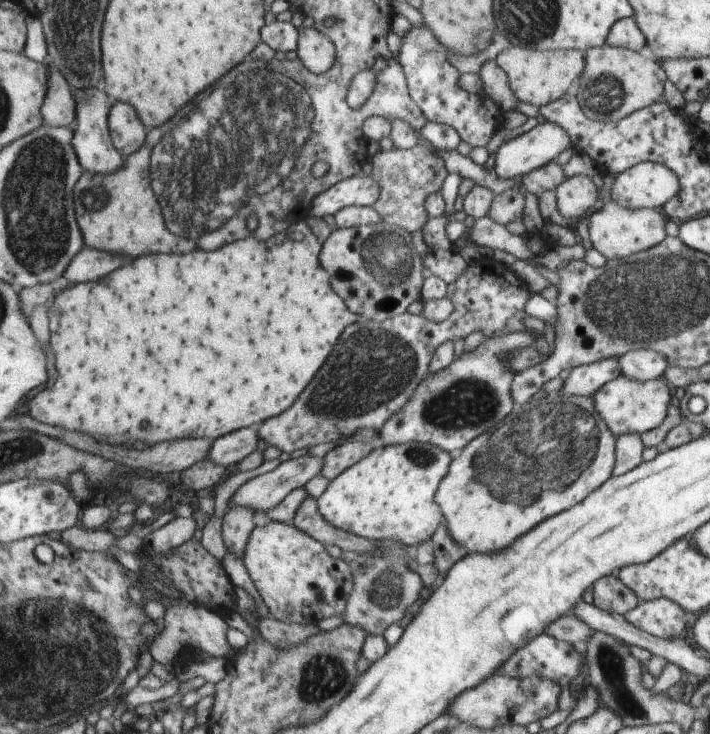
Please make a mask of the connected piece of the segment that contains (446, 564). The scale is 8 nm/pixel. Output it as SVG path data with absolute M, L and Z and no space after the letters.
M444 519L441 521L440 528L433 534L431 541L434 550L434 566L438 568L439 577L444 578L448 570L468 554L468 550L458 546L452 540Z

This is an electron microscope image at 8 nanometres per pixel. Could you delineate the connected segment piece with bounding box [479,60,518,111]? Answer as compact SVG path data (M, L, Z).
M494 60L486 61L479 72L484 84L483 93L486 94L494 104L502 106L502 110L514 110L518 99L514 91L510 90L509 77L505 70Z

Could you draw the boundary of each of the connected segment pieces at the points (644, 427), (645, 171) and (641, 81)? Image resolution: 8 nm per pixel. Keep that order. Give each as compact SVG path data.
M620 376L607 382L596 394L593 394L594 408L602 416L606 426L619 437L622 434L636 434L636 432L640 435L644 432L648 433L649 430L660 426L668 416L670 390L668 390L666 381L663 376L646 380L646 382L638 382L628 376Z
M650 161L617 174L610 192L611 200L618 206L659 210L680 193L681 180L674 174L674 170Z
M604 44L586 51L586 78L578 82L574 95L595 122L616 122L653 105L664 92L664 82L666 72L658 60L645 58L629 47Z

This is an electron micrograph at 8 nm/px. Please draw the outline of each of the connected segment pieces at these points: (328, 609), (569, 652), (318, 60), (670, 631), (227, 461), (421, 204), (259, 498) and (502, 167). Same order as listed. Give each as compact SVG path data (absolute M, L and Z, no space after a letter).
M272 521L264 527L256 527L243 559L271 614L280 620L284 620L286 612L290 610L302 616L310 614L314 622L328 618L328 616L340 616L345 612L354 588L353 571L350 570L349 563L344 562L341 557L334 558L334 554L326 550L326 543L318 542L317 539L300 530L295 523Z
M545 632L527 642L518 654L512 654L502 664L504 675L514 678L540 676L559 682L564 676L576 678L582 670L582 658L570 643Z
M302 26L298 56L302 59L304 68L321 75L333 66L336 51L334 43L320 29Z
M670 598L641 601L636 608L625 614L626 620L636 628L656 638L672 640L678 638L686 628L686 610Z
M260 426L230 433L214 441L210 459L234 471L237 464L258 450L260 439Z
M418 143L414 148L402 150L393 148L388 152L378 151L369 158L369 173L378 182L380 194L373 204L384 222L399 226L414 233L423 228L429 220L425 202L428 195L439 192L448 176L444 160L432 152L428 145Z
M309 453L299 458L284 461L273 471L255 477L245 485L242 485L229 501L229 506L231 508L244 506L244 508L254 508L254 510L258 510L258 512L268 513L272 508L280 506L294 490L304 487L306 482L314 478L314 476L320 475L325 462L325 458L316 457Z
M546 121L543 124L537 124L530 131L523 133L508 142L503 142L496 151L496 160L494 160L494 170L502 180L510 178L520 179L524 174L540 169L541 166L548 165L549 162L556 160L557 156L568 148L574 148L570 142L570 134L554 122Z

